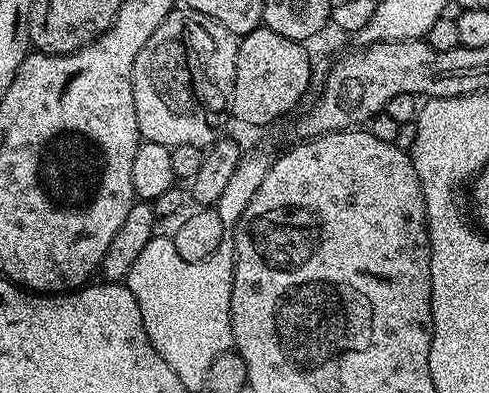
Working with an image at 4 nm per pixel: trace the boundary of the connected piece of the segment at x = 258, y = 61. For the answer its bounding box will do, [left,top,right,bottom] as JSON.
[229,27,311,125]

